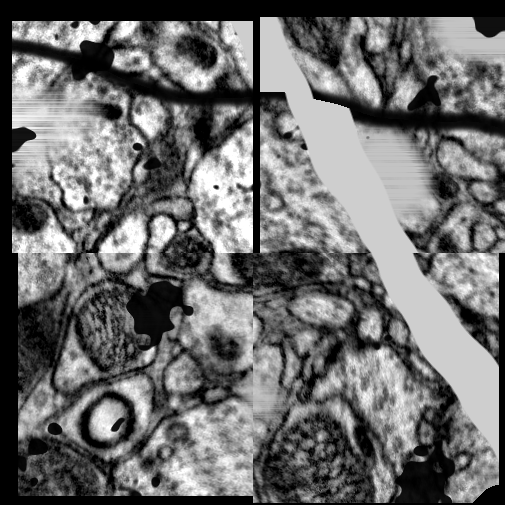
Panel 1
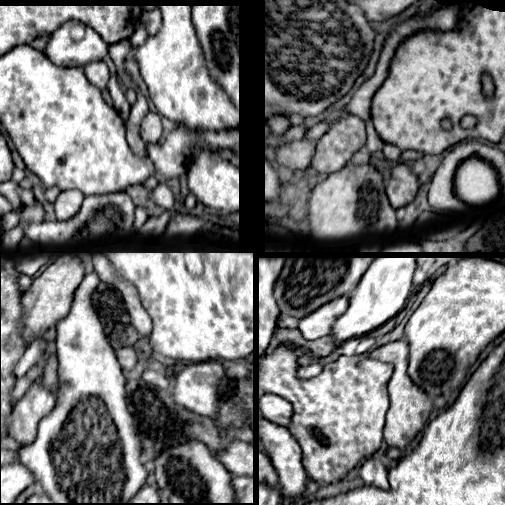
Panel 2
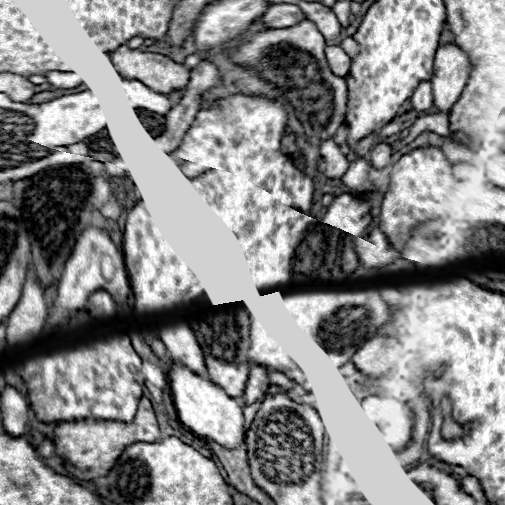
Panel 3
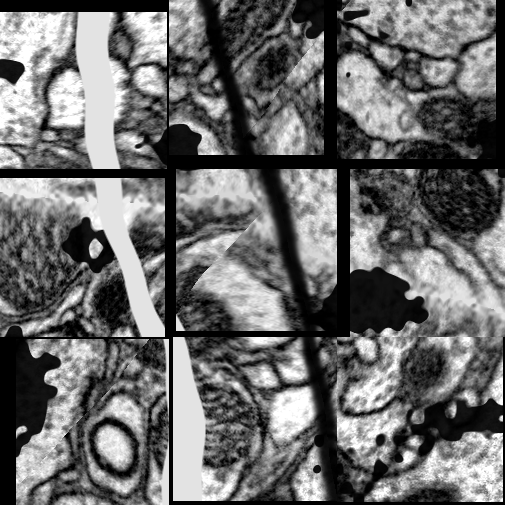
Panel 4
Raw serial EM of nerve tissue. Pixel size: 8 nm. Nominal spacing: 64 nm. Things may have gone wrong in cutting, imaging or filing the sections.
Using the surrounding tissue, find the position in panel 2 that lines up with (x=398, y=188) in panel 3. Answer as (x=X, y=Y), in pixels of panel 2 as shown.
(x=174, y=101)

